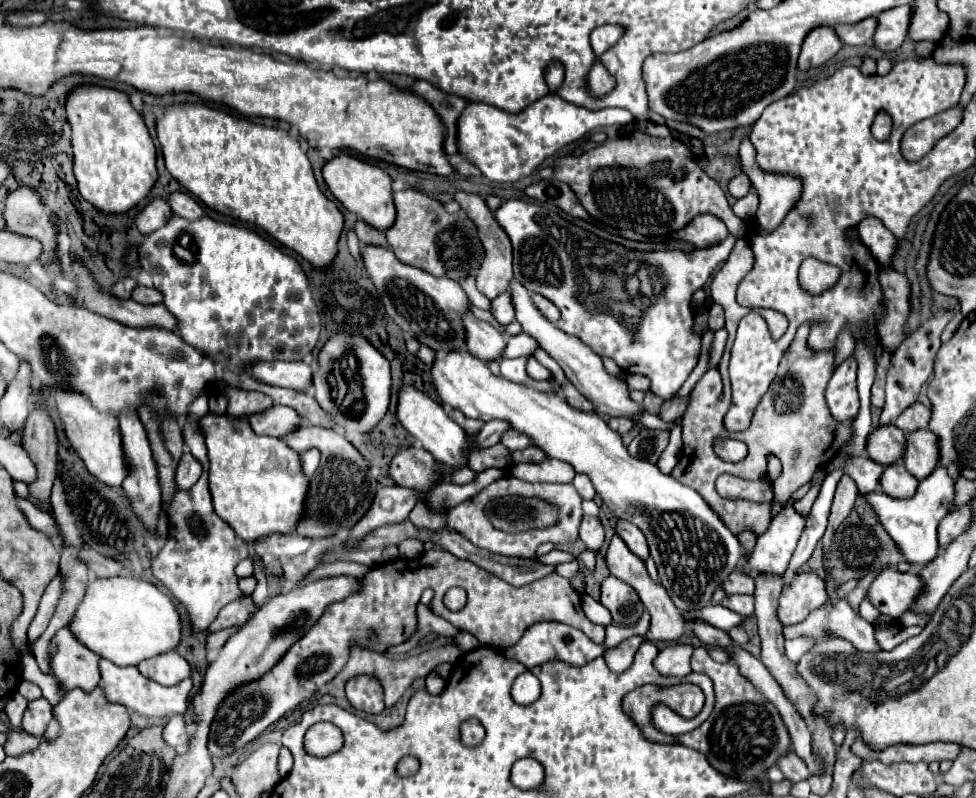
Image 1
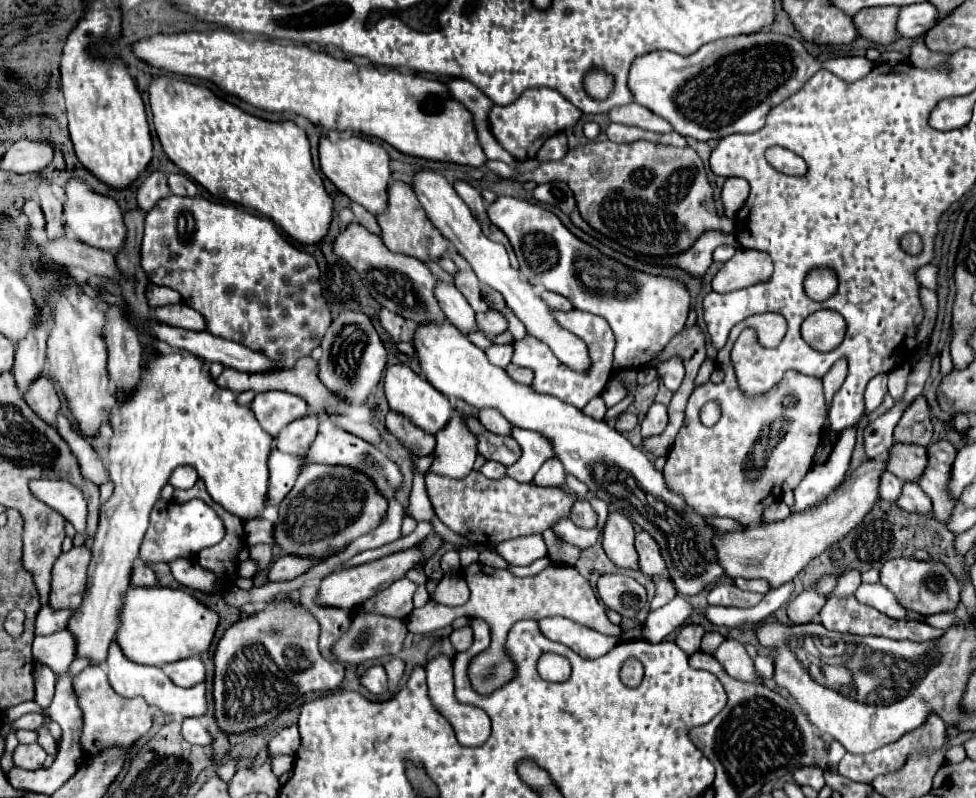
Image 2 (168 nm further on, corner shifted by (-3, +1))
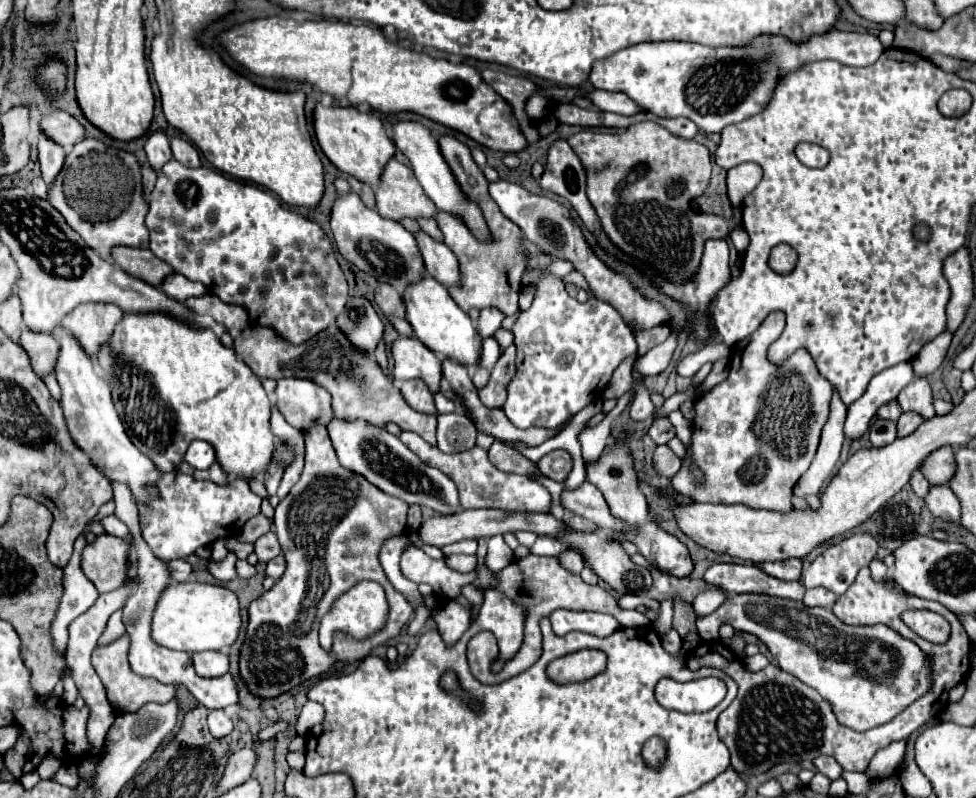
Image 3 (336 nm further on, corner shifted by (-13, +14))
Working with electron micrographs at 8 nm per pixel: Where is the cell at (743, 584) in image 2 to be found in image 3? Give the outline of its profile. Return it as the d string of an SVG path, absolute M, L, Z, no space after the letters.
M793 558L793 560L783 560L783 562L763 562L763 564L757 564L757 568L779 580L799 580L803 562Z

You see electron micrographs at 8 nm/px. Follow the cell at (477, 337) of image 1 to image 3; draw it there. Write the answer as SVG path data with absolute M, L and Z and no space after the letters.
M423 232L415 234L419 242L419 250L425 258L425 270L431 278L437 278L445 288L457 288L461 286L461 270L455 254L439 242L433 242L433 238L425 236Z

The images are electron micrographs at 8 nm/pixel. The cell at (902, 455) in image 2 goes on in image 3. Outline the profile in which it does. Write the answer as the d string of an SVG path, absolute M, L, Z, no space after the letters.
M943 446L935 452L931 452L919 466L921 474L931 482L931 484L947 484L947 480L953 476L955 462L953 462L953 448Z

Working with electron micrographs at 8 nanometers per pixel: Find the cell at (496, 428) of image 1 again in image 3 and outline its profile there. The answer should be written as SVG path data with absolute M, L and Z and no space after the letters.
M435 394L435 406L437 406L439 414L451 414L451 412L457 410L457 408L455 408L455 402L449 400L449 398L443 396L443 394Z

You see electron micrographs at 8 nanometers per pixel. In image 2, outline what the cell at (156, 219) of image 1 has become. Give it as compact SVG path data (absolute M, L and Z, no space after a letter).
M151 171L143 177L141 185L137 187L137 203L143 211L149 211L159 199L169 193L167 177L163 171Z

